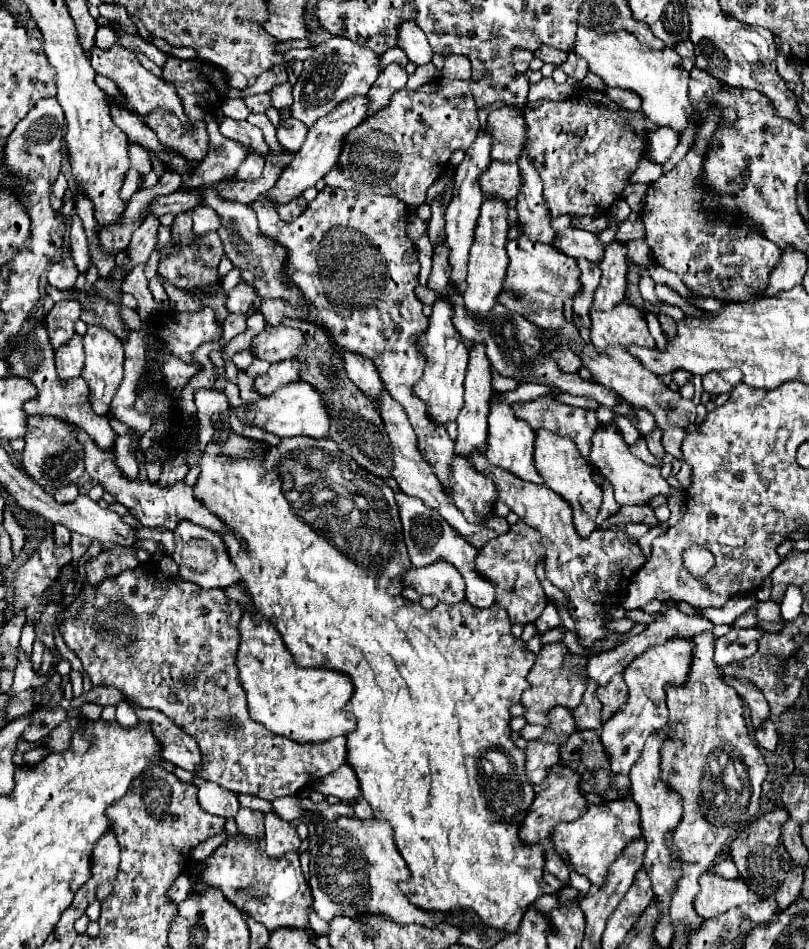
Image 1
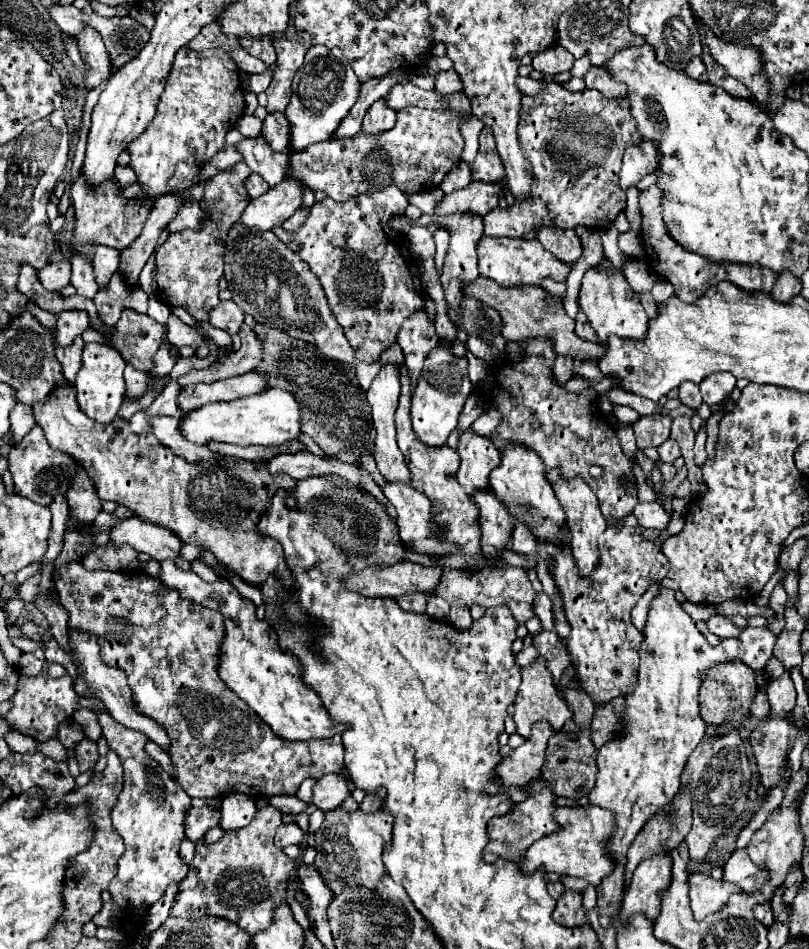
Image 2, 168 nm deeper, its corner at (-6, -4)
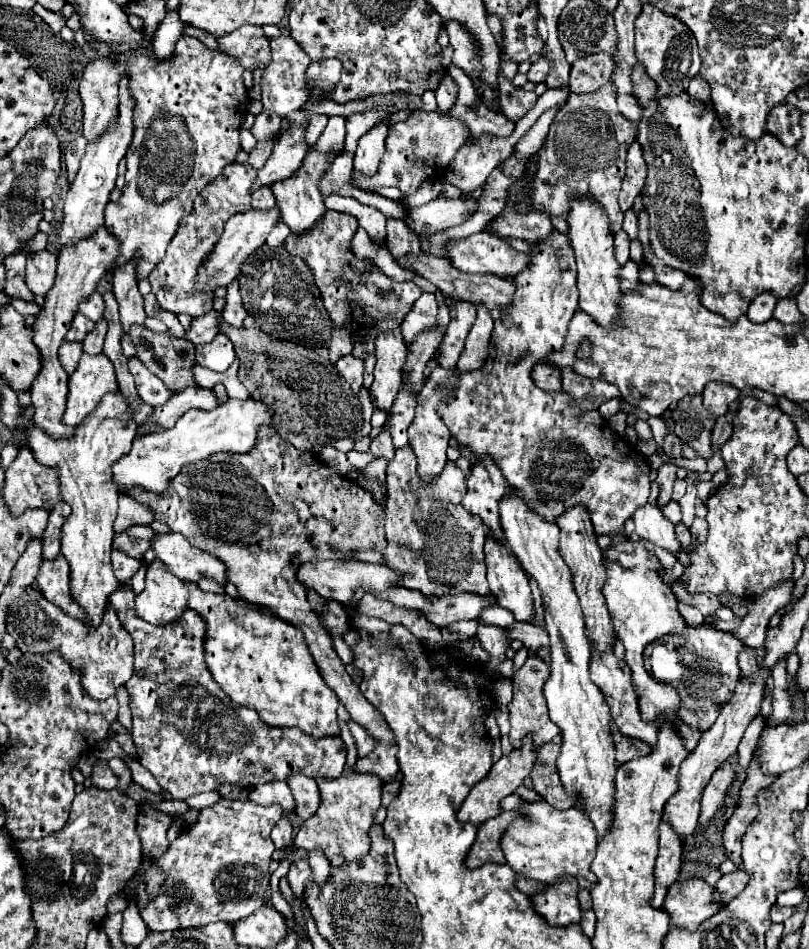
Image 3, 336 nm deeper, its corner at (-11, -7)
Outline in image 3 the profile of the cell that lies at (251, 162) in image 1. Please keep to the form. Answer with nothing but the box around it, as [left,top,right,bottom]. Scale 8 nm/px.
[251,185,275,209]

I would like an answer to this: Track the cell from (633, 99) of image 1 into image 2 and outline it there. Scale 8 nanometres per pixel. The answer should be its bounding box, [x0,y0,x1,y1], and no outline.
[584,66,626,98]

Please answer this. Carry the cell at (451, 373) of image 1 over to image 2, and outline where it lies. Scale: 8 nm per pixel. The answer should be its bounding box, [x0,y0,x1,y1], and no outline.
[410,348,472,446]

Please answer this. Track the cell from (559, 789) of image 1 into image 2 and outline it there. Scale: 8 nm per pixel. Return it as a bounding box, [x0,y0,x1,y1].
[482,780,558,862]

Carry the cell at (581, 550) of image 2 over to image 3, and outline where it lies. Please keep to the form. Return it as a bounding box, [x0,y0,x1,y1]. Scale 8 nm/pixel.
[557,505,615,651]

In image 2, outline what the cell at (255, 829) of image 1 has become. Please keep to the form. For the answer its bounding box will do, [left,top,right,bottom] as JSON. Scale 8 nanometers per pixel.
[220,794,256,830]

